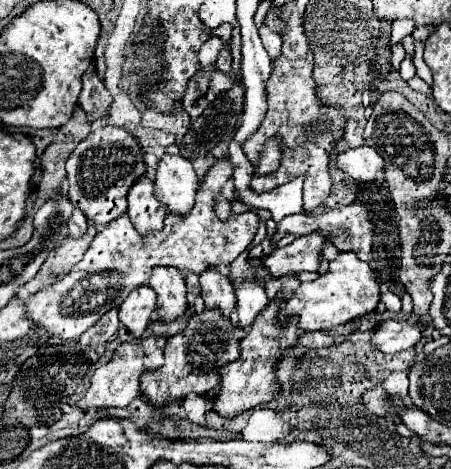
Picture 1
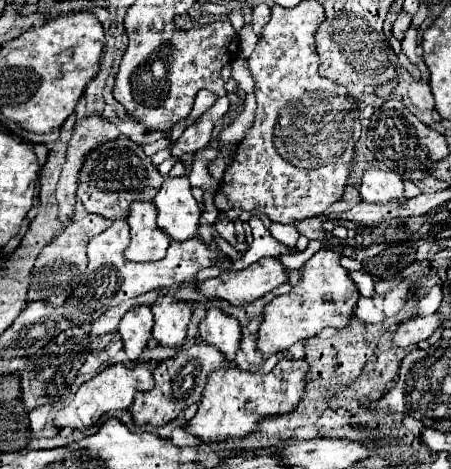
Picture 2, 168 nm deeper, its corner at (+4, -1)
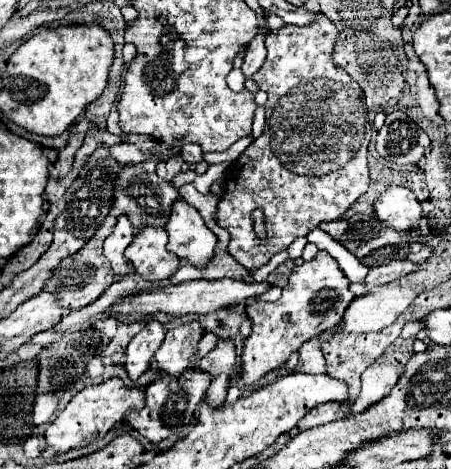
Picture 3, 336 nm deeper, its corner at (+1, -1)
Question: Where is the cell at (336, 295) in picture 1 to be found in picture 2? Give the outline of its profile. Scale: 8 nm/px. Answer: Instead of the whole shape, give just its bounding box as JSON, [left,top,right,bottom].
[258,249,360,357]

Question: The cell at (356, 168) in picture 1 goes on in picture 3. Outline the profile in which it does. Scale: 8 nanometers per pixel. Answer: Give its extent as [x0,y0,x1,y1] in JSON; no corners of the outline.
[375,185,423,231]

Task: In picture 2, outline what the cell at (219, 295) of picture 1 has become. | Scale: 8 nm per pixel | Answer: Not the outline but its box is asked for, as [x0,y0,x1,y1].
[200,301,240,361]

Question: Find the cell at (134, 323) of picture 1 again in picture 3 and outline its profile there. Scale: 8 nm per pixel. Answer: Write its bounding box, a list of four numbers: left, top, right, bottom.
[127,319,165,381]

